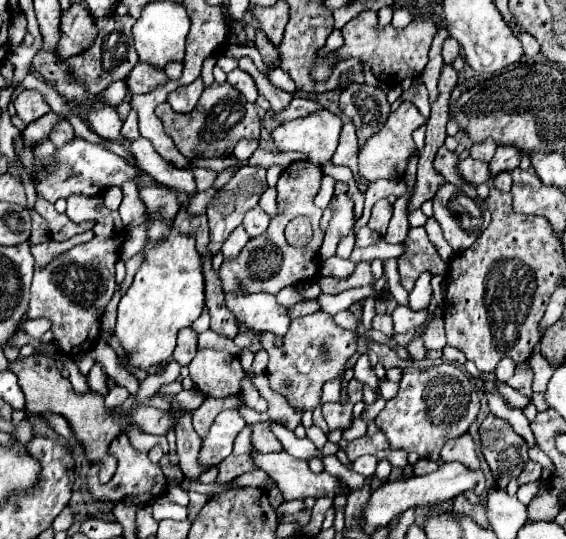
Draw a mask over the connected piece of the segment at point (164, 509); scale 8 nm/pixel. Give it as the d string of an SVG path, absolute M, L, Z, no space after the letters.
M166 494L157 498L152 504L153 518L160 522L163 519L173 519L183 521L187 519L187 507L174 504L167 499Z

